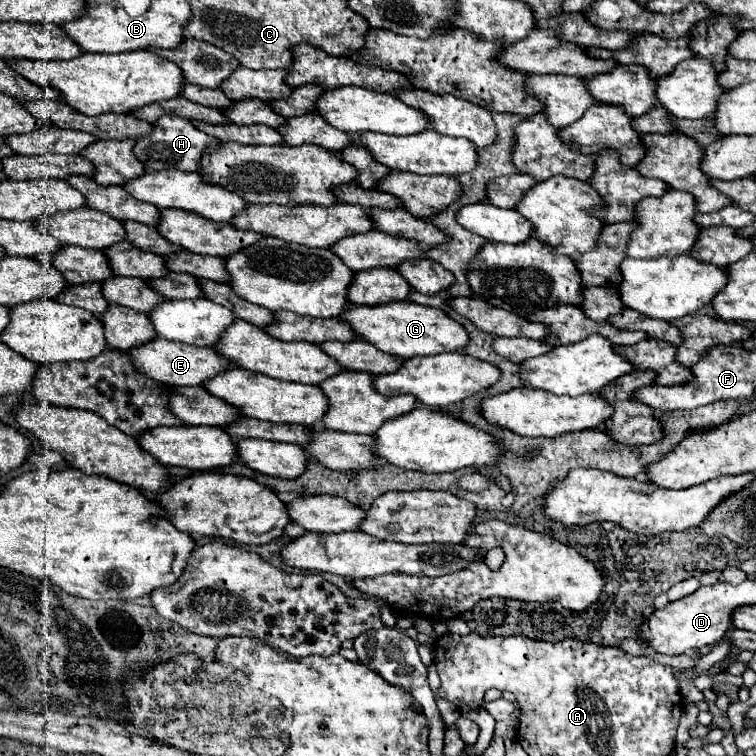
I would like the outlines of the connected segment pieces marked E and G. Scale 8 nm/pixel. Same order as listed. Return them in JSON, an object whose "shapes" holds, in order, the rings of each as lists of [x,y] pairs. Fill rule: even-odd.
{"shapes":[[[[151,340],[139,348],[131,348],[129,356],[137,370],[145,372],[149,378],[169,384],[169,386],[203,386],[205,380],[211,380],[213,374],[221,374],[235,366],[229,358],[221,356],[213,348],[197,348],[191,344],[177,344],[169,340]]],[[[411,300],[389,302],[383,306],[351,306],[347,312],[341,314],[341,318],[353,326],[359,338],[365,338],[379,350],[389,352],[393,356],[401,356],[405,360],[413,356],[465,350],[471,340],[469,332],[457,320],[449,318],[443,310],[421,306]]]]}

